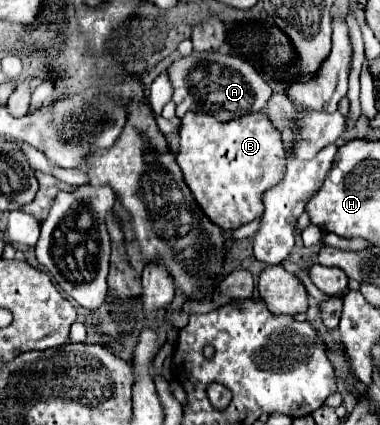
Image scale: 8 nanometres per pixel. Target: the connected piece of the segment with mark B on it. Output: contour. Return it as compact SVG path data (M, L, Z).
M190 111L182 117L176 161L204 213L212 223L230 231L260 217L260 211L264 211L262 193L282 179L286 151L280 133L262 113L220 123L210 115Z

